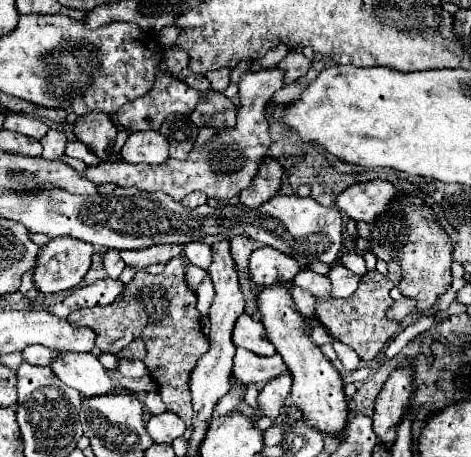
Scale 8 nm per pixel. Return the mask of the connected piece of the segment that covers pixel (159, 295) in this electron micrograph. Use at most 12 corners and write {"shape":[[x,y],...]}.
{"shape":[[191,262],[137,272],[113,304],[67,322],[117,354],[147,346],[145,366],[191,438],[189,378],[209,350]]}

